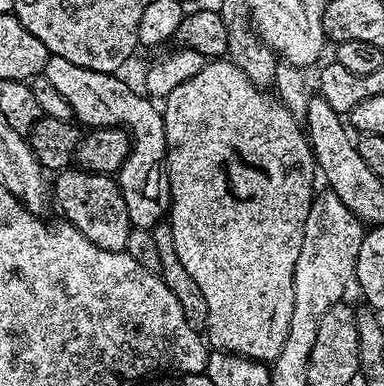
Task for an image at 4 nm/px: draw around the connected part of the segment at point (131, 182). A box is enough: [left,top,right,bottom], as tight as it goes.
[43,56,172,230]

